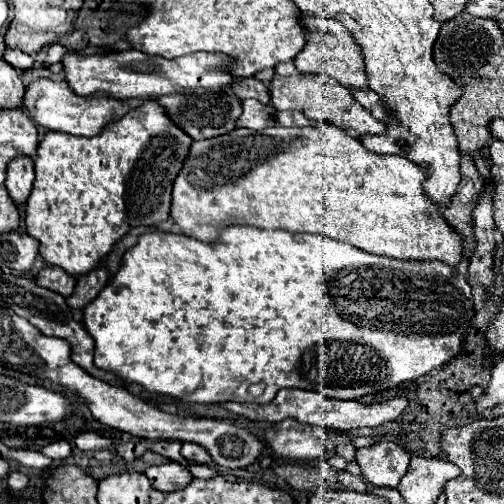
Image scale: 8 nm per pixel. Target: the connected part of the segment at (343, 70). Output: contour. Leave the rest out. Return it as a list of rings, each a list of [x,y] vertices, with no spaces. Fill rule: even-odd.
[[[304,16],[304,26],[312,32],[308,38],[308,44],[302,48],[302,52],[294,58],[294,64],[300,72],[314,72],[324,74],[348,88],[368,88],[364,62],[360,56],[360,46],[352,40],[352,34],[332,18],[316,18],[316,16]]]

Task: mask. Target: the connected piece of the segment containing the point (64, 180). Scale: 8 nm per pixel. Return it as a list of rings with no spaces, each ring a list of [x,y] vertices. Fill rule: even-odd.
[[[146,100],[144,104],[140,104],[138,108],[132,108],[132,112],[126,112],[122,118],[116,118],[112,122],[108,122],[100,134],[96,136],[72,136],[66,132],[46,132],[46,136],[42,138],[40,146],[38,146],[38,154],[34,158],[34,166],[36,166],[36,180],[34,180],[34,188],[32,194],[26,202],[26,230],[28,234],[32,234],[38,242],[40,242],[40,256],[52,264],[52,266],[60,266],[64,268],[68,274],[78,276],[78,274],[86,274],[90,270],[94,270],[100,260],[110,252],[110,248],[114,246],[114,242],[118,242],[130,228],[136,226],[154,226],[160,224],[164,220],[170,218],[170,206],[172,206],[172,184],[190,152],[192,146],[192,138],[180,130],[176,124],[172,124],[172,120],[168,120],[168,116],[164,116],[164,108],[160,108],[160,104],[156,104],[156,100]]]

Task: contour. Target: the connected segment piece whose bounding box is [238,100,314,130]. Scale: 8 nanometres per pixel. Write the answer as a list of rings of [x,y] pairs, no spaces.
[[[242,100],[242,116],[238,126],[250,130],[262,130],[266,126],[310,126],[314,124],[302,112],[278,112],[270,104],[264,106],[258,100]]]

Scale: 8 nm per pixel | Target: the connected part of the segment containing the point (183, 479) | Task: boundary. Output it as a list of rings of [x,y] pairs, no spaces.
[[[170,462],[164,466],[150,466],[144,470],[144,474],[148,476],[150,484],[162,492],[180,490],[192,480],[192,474],[178,462]]]

